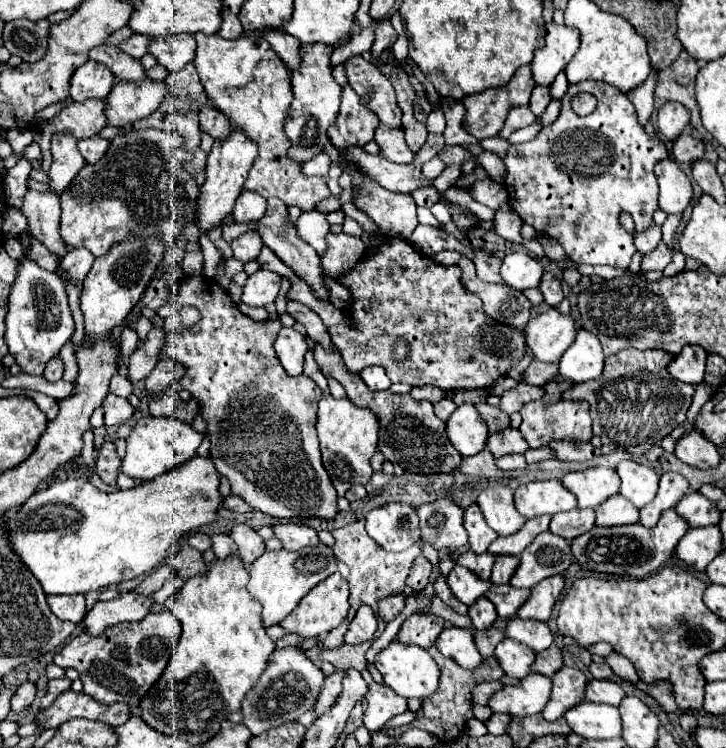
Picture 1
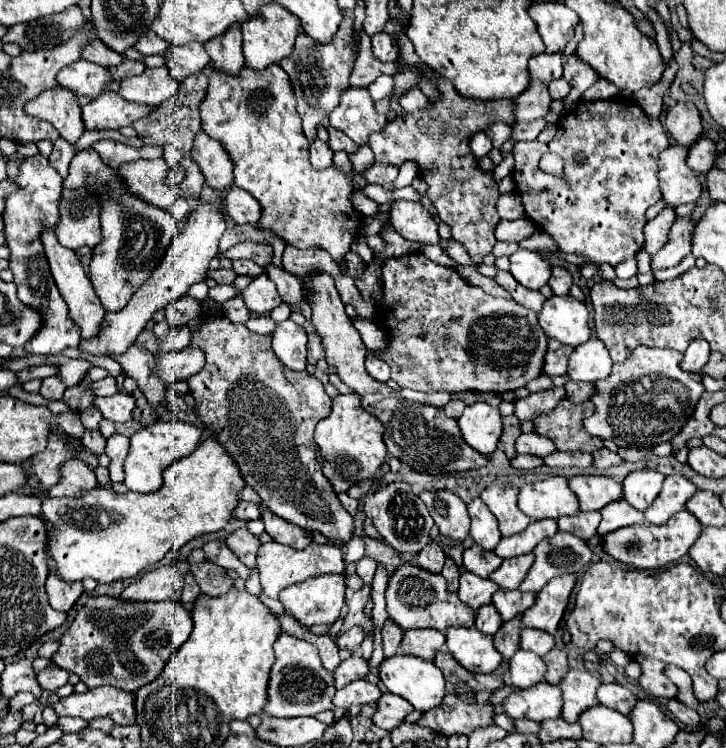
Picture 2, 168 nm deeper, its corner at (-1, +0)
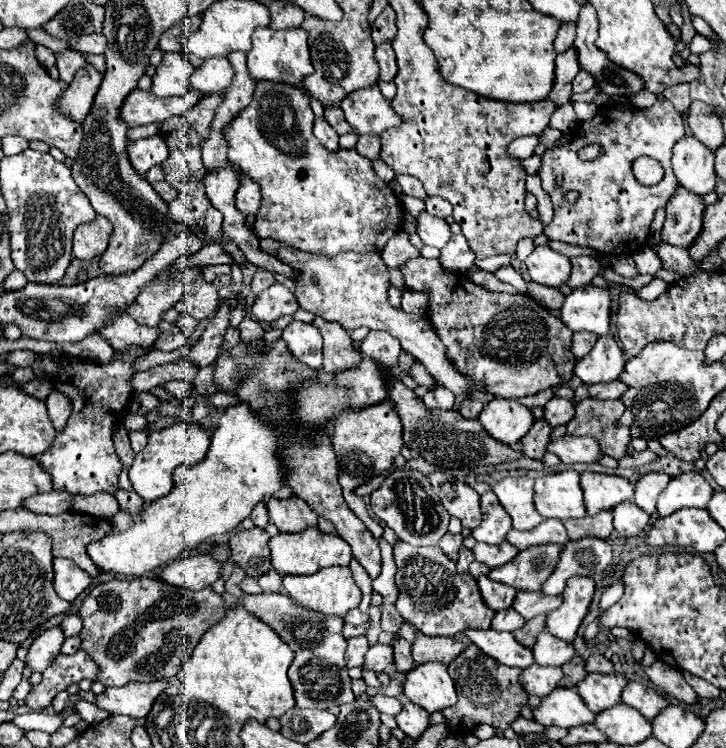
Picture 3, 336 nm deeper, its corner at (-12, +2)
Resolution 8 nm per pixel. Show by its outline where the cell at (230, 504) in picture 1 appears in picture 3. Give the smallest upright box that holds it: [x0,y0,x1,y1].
[250,503,268,529]

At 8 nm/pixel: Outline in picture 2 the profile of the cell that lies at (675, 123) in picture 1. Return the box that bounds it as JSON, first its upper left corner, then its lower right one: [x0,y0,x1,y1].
[665,101,703,147]

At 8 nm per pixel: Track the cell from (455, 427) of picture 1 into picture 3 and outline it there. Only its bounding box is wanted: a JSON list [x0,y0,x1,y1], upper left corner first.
[478,397,534,445]

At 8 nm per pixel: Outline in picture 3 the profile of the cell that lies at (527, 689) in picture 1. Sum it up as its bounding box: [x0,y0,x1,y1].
[532,687,596,729]

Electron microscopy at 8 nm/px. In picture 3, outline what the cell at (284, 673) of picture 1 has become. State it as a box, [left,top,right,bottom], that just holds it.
[222,593,354,709]

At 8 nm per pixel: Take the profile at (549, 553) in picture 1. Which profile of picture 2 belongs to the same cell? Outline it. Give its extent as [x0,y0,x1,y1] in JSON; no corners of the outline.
[519,531,591,591]

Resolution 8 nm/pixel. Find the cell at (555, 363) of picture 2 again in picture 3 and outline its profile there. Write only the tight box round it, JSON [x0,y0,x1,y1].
[572,333,600,359]

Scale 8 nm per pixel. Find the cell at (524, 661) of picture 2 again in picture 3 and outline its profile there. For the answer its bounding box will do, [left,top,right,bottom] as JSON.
[520,663,562,699]

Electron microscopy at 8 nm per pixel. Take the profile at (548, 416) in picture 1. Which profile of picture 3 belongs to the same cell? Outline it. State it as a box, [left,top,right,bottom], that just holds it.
[568,397,630,459]

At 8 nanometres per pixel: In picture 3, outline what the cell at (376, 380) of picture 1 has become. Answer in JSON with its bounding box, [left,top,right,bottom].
[360,331,402,367]

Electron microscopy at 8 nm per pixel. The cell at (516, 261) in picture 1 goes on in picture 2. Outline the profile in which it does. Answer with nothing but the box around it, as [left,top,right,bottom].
[509,249,551,289]

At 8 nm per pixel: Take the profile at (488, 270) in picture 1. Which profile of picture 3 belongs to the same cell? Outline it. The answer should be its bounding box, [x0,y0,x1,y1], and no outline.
[528,283,564,309]

